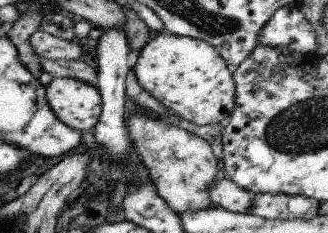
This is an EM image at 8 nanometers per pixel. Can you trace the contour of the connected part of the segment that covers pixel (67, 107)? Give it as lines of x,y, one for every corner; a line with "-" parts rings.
57,78
45,87
50,108
66,126
78,133
94,128
99,121
102,99
92,85
71,78

